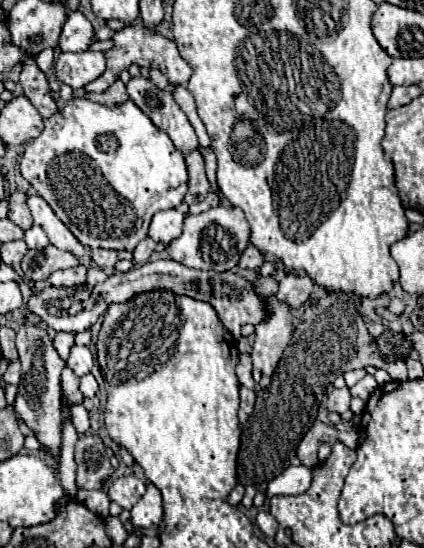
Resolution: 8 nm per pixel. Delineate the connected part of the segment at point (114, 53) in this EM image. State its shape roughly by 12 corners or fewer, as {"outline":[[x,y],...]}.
{"outline":[[138,25],[116,31],[106,71],[84,87],[104,93],[132,63],[188,85],[174,41]]}

